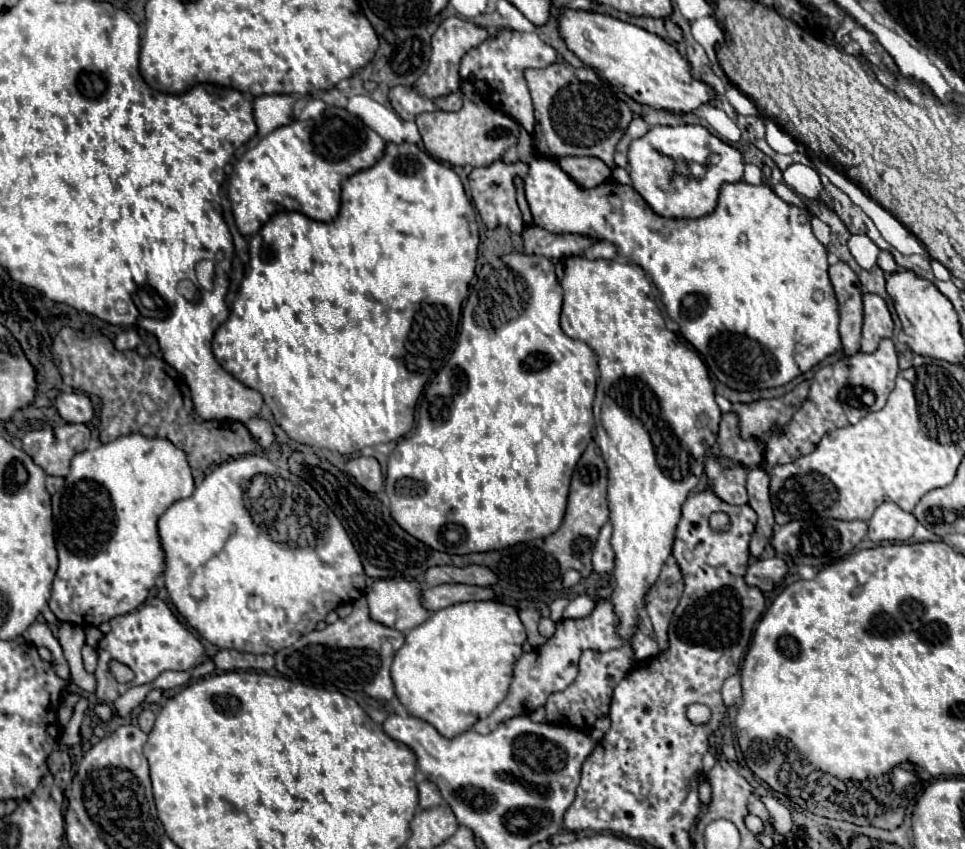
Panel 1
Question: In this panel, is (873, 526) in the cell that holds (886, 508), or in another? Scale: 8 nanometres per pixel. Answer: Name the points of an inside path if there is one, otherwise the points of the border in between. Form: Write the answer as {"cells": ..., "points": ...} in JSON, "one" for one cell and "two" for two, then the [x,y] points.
{"cells":"one","points":[[876,517]]}

